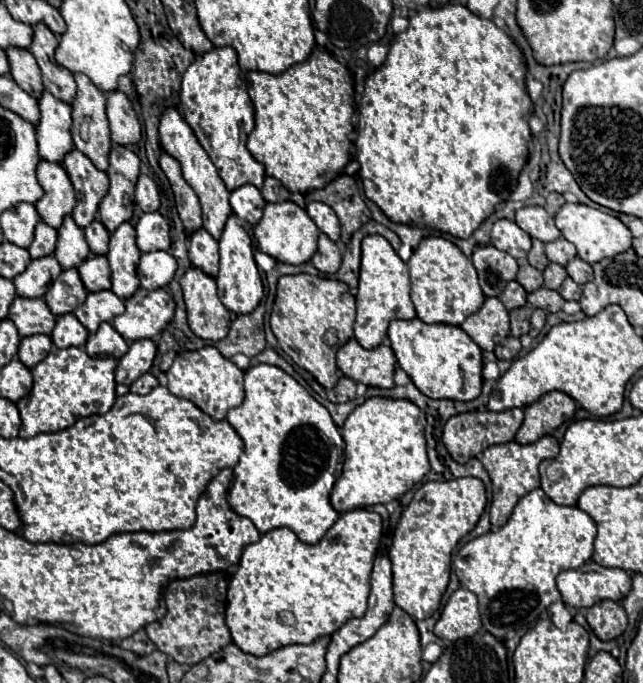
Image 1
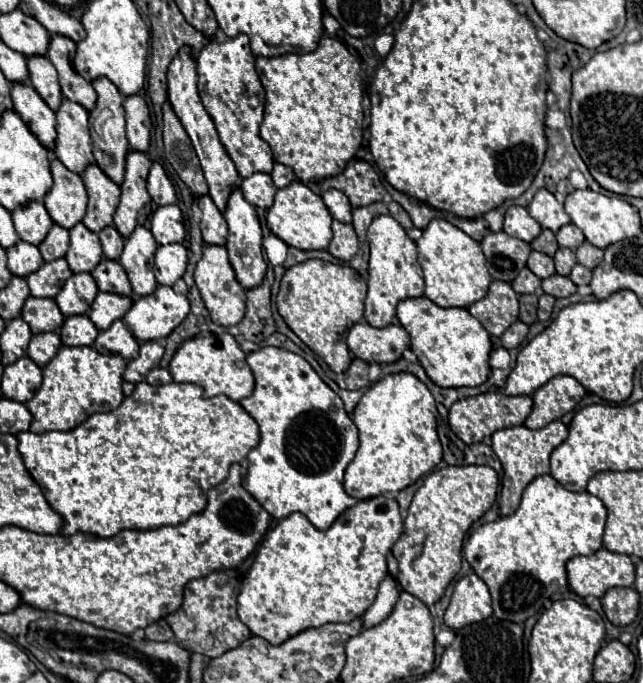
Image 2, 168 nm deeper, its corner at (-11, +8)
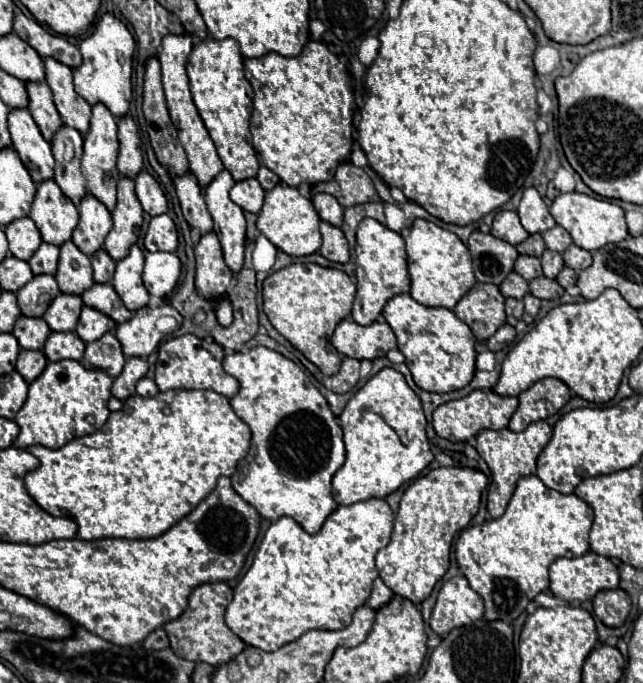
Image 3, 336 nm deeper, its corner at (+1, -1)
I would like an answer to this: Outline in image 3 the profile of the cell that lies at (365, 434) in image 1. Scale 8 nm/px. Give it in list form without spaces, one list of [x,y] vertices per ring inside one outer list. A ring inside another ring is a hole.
[[[382,369],[370,377],[348,401],[338,423],[346,443],[346,461],[332,479],[338,505],[352,505],[372,497],[382,499],[406,481],[416,479],[434,459],[424,431],[426,417],[420,399],[396,369]]]

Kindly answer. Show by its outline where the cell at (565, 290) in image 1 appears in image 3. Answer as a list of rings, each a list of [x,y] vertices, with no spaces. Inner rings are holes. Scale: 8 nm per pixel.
[[[564,267],[564,269],[558,273],[556,281],[558,281],[562,287],[576,285],[576,281],[578,281],[578,275],[576,275],[576,271],[574,271],[574,269],[570,269],[570,267]]]

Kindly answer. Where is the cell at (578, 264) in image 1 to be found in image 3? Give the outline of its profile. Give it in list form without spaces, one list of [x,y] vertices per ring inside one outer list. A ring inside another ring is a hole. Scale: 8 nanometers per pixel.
[[[570,245],[570,247],[562,253],[562,257],[564,257],[564,265],[570,267],[570,269],[574,269],[576,273],[580,273],[580,271],[584,271],[588,265],[592,265],[592,255],[590,255],[586,249],[580,249],[578,245]]]

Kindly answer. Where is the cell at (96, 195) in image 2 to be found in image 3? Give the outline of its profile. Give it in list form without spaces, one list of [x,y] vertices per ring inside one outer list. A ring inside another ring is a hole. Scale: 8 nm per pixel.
[[[86,193],[78,205],[80,221],[74,229],[72,241],[74,245],[86,253],[92,255],[96,249],[104,245],[104,237],[112,229],[112,217],[104,203],[100,203],[92,193]]]

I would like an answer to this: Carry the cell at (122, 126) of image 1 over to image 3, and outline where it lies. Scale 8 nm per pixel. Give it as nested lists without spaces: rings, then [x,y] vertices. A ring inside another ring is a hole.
[[[124,115],[118,119],[118,169],[126,177],[134,177],[142,169],[142,151],[140,151],[140,139],[136,123],[130,115]]]

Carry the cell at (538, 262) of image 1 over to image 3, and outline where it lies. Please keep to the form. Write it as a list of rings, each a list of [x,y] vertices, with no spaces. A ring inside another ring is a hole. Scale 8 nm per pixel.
[[[530,235],[526,241],[522,241],[520,245],[516,245],[520,255],[532,255],[532,257],[540,257],[546,249],[542,235]]]

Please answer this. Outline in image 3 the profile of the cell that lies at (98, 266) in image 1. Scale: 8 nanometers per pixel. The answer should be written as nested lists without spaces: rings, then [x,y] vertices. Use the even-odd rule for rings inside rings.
[[[94,283],[90,289],[82,293],[82,301],[88,307],[100,309],[108,317],[112,317],[116,323],[124,323],[132,317],[132,313],[124,307],[124,303],[120,301],[118,293],[112,289],[110,283]]]

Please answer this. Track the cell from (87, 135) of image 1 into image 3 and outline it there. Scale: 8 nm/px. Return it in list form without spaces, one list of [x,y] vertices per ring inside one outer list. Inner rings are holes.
[[[96,103],[92,107],[90,129],[84,135],[84,155],[82,155],[82,173],[88,181],[88,191],[100,199],[110,211],[116,207],[116,181],[120,179],[116,169],[116,155],[118,155],[118,139],[116,139],[116,117],[112,117],[106,105]]]

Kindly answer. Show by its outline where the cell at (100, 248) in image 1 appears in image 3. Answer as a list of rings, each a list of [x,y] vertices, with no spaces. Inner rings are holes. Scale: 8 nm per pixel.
[[[98,249],[94,255],[90,255],[92,267],[94,267],[94,281],[96,283],[110,283],[114,275],[114,259],[108,255],[106,249]]]

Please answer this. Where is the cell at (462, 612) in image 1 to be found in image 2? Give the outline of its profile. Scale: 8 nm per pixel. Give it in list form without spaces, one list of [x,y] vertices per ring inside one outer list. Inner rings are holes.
[[[474,572],[466,574],[454,584],[454,594],[444,612],[444,622],[450,628],[462,628],[480,622],[492,614],[492,600],[488,586]]]

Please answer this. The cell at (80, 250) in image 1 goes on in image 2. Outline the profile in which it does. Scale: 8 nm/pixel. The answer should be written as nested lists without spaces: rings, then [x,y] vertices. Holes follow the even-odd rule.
[[[82,222],[70,230],[70,248],[66,262],[74,274],[92,272],[102,260],[102,246],[94,232],[90,232]]]

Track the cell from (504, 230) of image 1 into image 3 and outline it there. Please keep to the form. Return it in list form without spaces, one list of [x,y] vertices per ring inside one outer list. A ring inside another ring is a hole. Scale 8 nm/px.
[[[500,211],[496,213],[492,223],[492,235],[502,241],[508,241],[510,245],[518,245],[526,241],[530,233],[520,225],[516,211]]]

